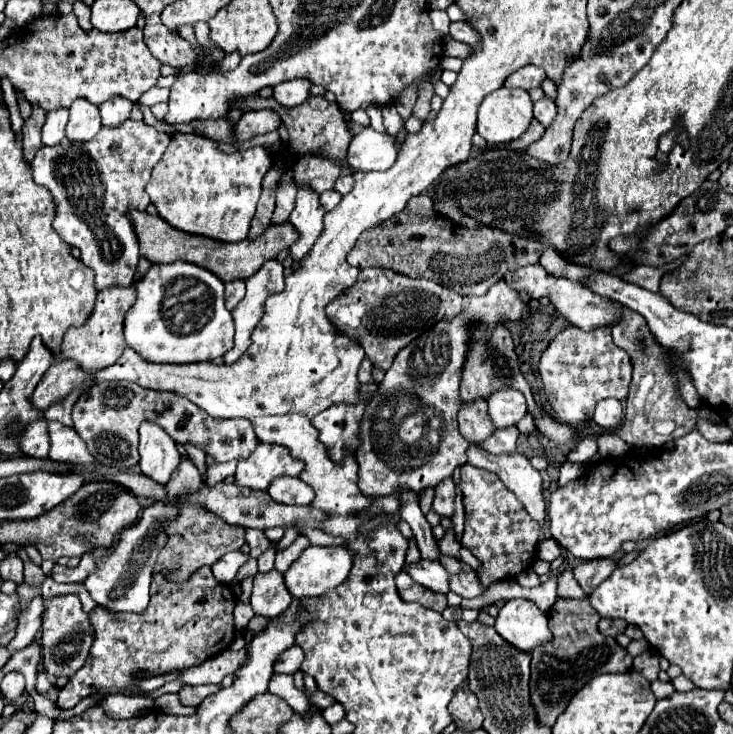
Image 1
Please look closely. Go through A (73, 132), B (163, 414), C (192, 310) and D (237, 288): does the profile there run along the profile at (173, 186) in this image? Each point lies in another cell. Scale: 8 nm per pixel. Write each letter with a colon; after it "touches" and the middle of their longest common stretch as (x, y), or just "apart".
A: apart
B: apart
C: apart
D: apart

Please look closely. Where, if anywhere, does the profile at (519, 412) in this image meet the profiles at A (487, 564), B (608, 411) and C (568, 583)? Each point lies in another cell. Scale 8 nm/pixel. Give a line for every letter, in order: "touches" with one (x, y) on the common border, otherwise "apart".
A: apart
B: apart
C: apart

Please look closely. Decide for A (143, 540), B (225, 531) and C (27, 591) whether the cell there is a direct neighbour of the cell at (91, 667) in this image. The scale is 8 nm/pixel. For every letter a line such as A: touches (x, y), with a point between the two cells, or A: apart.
A: touches (131, 611)
B: touches (180, 583)
C: apart

